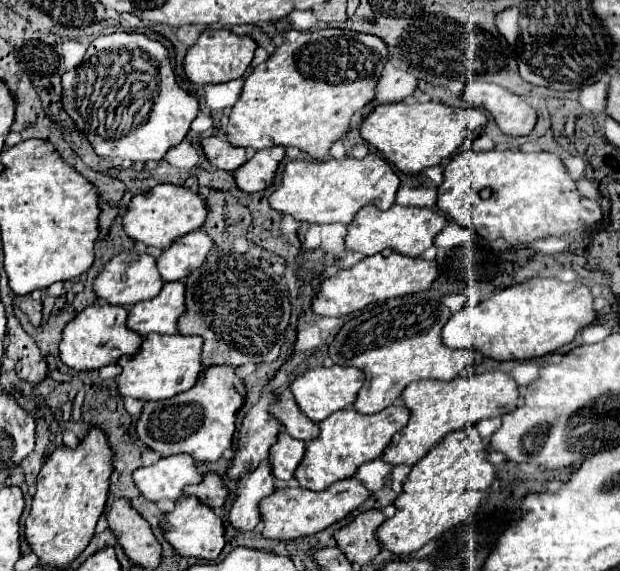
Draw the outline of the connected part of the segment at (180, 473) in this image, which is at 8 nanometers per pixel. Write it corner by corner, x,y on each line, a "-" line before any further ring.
188,454
160,458
156,464
138,468
132,474
136,488
152,502
162,498
178,500
182,496
182,488
188,484
198,484
200,478
202,474

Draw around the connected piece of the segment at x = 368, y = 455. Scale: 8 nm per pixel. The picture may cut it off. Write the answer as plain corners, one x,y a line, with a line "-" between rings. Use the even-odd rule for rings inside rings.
388,406
374,416
364,416
352,408
330,414
318,424
320,434
306,444
306,454
296,468
296,484
308,490
324,490
336,480
354,476
356,468
364,462
380,458
390,438
402,430
408,422
408,410
404,406

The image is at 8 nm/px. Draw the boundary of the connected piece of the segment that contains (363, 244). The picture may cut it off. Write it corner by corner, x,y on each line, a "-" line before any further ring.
364,206
360,214
348,224
346,232
346,248
352,252
360,252
366,256
378,254
386,248
402,254
402,256
420,256
426,248
432,246
434,238
442,228
448,224
444,216
440,216
436,210
426,208
414,208
414,206
390,206
388,210
378,210
376,206

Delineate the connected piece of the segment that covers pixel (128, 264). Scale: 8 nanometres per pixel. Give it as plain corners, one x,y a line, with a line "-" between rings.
134,250
120,252
110,262
104,264
100,274
94,278
92,290
104,302
118,304
118,306
132,306
136,302
150,300
162,290
162,278
160,278
160,274
156,270
156,258
148,256
148,254
138,254

